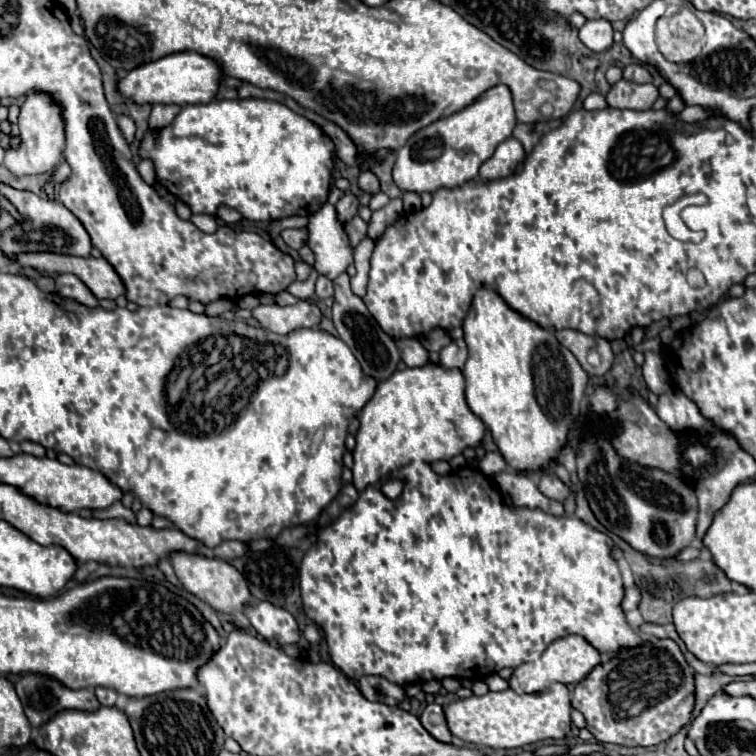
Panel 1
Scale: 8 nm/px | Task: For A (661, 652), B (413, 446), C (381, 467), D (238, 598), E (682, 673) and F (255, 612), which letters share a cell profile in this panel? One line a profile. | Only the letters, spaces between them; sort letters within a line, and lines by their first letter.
A E
B C
D
F

